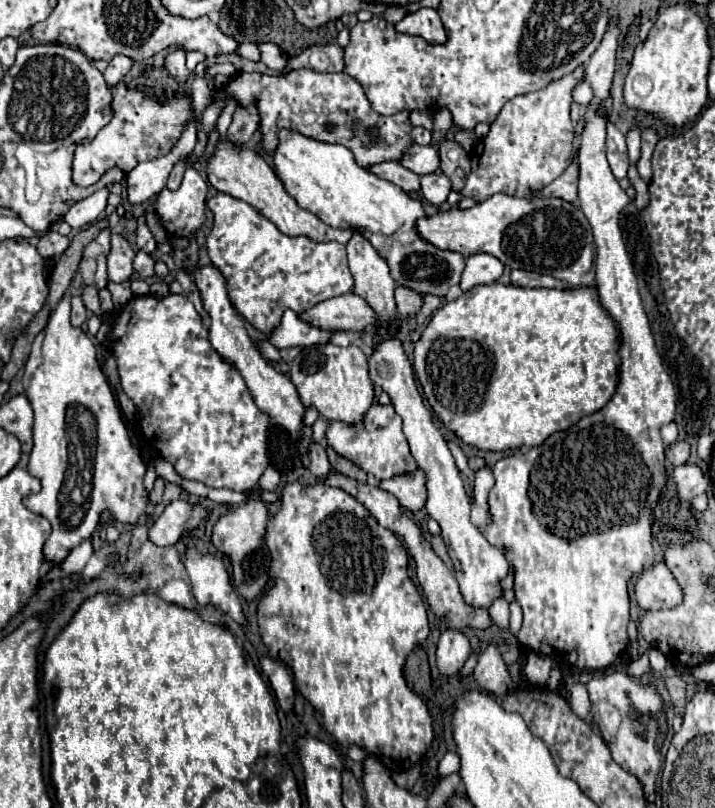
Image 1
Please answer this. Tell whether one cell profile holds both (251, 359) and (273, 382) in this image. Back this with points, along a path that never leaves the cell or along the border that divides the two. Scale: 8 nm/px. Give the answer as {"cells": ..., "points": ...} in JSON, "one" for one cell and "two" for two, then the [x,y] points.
{"cells":"one","points":[[260,384]]}

